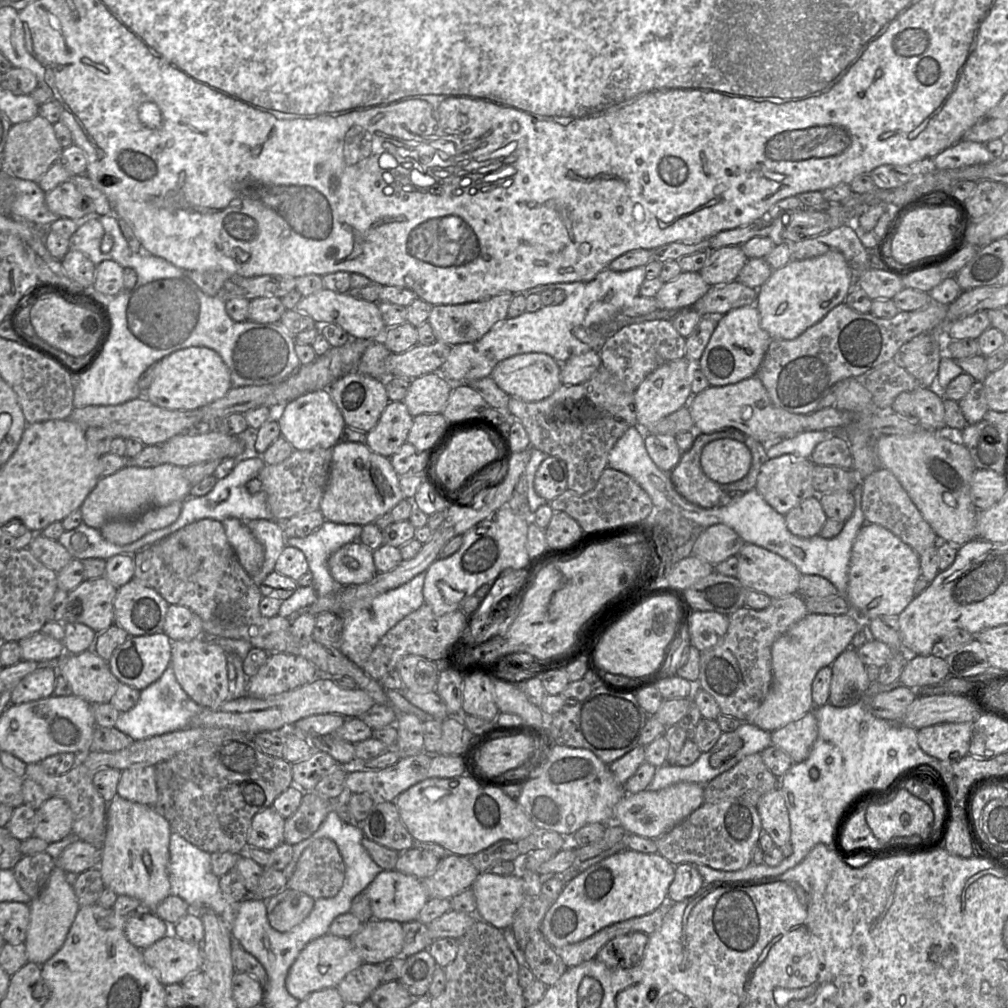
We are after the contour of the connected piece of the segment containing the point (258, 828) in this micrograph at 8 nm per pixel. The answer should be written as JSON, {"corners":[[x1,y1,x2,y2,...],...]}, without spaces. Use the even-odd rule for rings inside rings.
{"corners":[[272,806,257,813,249,829,248,846,271,852,285,843,285,821,286,819]]}

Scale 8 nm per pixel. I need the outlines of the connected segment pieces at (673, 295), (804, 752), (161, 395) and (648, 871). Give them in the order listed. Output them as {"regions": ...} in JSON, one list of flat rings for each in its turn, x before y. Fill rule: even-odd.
{"regions":[[[684,272,663,284,655,299,659,309,689,309,711,288,699,272]],[[814,710,805,714,797,721,771,733,771,745,785,751,793,764,804,761,817,738,818,725]],[[191,346,157,363,155,378,143,396,168,410,194,410,223,398,232,387,230,370,221,356,210,348]],[[620,851,571,879,547,910,540,931,552,947,563,947,612,924,649,914,666,903,674,876,675,866,659,853]]]}

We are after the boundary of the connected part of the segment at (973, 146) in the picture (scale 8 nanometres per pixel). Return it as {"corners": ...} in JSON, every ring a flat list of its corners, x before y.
{"corners":[[961,139,936,155,926,166,953,169,997,160,985,143]]}

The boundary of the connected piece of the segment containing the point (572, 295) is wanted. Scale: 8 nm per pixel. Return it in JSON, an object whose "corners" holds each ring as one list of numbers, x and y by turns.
{"corners":[[644,266,625,271,606,269,588,282,548,283,520,292,528,296,561,289,566,292,566,299,560,305,545,306,515,318,507,317,478,341,452,345,439,372,453,384,468,383,491,376,499,363,519,354,545,353,563,364,590,350,601,350,608,337,602,334,600,324,615,320,624,306,629,306,632,300,640,296,640,287,645,280]]}

